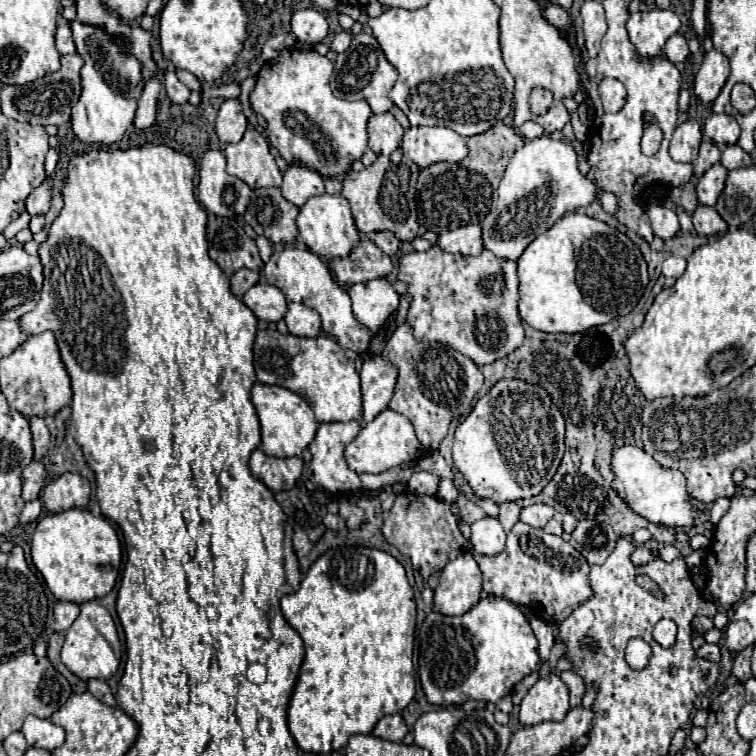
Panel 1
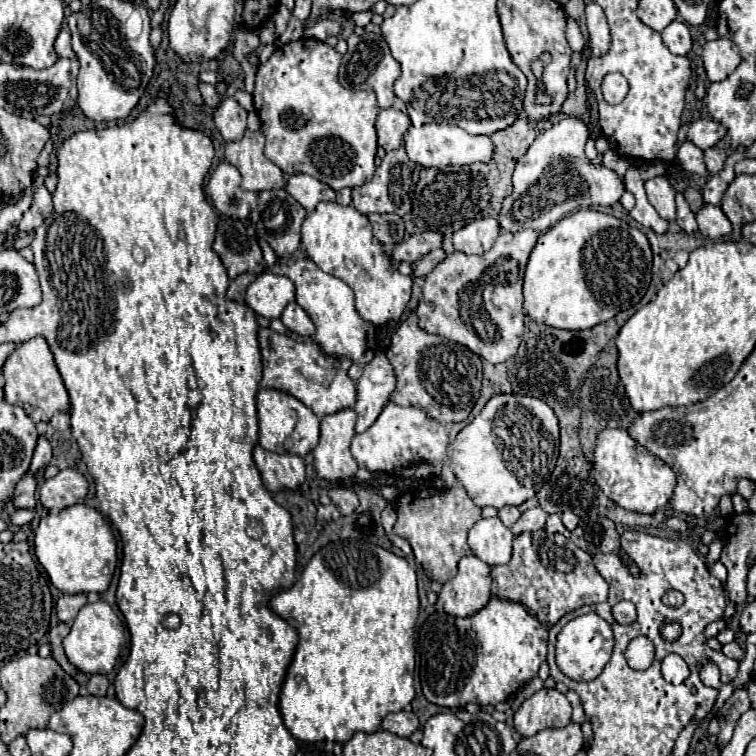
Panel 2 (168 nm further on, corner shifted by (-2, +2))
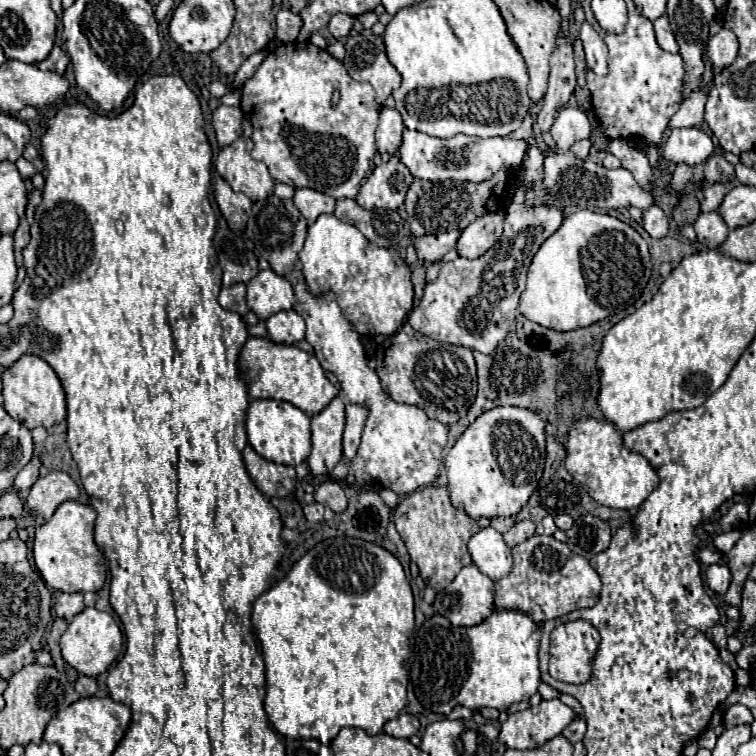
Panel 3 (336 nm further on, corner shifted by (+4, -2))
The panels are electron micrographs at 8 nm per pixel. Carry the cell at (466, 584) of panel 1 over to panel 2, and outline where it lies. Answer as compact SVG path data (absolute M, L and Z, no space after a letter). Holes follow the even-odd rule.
M476 555L462 557L456 577L442 585L438 599L448 615L474 615L490 599L490 567Z

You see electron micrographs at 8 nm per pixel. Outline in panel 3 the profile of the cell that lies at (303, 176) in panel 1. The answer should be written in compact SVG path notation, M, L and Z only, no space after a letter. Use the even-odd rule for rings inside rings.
M298 189L294 193L294 205L306 217L308 225L312 225L322 213L334 213L336 199L314 189Z

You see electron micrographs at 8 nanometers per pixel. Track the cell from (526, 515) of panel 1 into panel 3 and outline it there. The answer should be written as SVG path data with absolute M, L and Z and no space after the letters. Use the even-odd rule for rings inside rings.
M520 521L520 523L516 523L510 531L506 531L504 533L504 541L506 541L506 545L508 547L516 547L516 545L520 545L520 543L524 543L528 537L532 537L534 535L534 523L532 521Z

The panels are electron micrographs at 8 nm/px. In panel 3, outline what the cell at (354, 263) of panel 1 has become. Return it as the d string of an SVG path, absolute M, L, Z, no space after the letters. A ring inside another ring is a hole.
M448 231L448 233L428 235L428 237L416 239L416 249L418 249L420 261L422 263L440 261L450 249L456 247L458 237L460 237L460 231Z

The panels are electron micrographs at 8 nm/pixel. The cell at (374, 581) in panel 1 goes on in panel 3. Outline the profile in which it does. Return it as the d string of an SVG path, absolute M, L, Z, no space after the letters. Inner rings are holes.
M334 537L334 539L324 539L316 547L312 547L308 553L304 553L296 565L290 569L290 573L272 589L262 593L252 611L252 625L256 629L256 635L262 645L262 655L266 663L266 713L276 727L276 731L286 737L286 739L296 739L296 737L316 737L316 741L330 745L330 741L336 737L336 733L342 727L358 727L364 729L368 735L378 735L384 727L386 721L396 719L400 711L406 707L406 685L408 685L408 639L414 631L414 599L412 599L412 589L406 579L406 573L400 565L400 561L386 551L380 545L360 541L354 537Z

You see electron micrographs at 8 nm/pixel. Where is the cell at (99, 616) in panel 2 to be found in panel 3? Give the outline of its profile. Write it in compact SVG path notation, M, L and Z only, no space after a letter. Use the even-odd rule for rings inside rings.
M84 609L74 617L74 621L68 625L64 635L60 637L62 657L68 665L72 665L78 673L88 677L98 677L100 673L108 671L108 667L118 659L124 645L122 631L112 615L98 611L98 609Z

